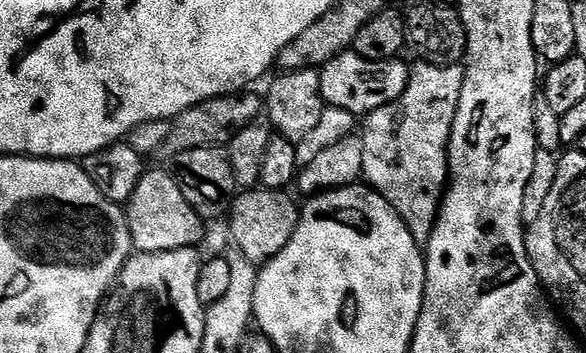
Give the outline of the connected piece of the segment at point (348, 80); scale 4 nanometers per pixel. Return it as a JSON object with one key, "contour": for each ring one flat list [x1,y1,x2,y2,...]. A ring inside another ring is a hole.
{"contour":[[349,52,334,56,334,60,321,66,319,72,325,106,346,108,346,112,351,114,367,116,378,108,389,106,391,102,398,100,398,96,402,96,402,92,406,92,410,66,400,58,366,60]]}

